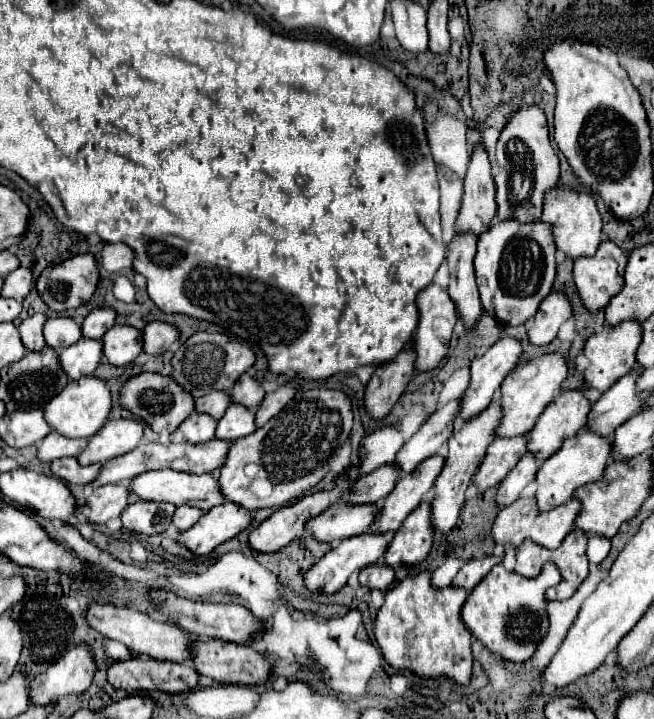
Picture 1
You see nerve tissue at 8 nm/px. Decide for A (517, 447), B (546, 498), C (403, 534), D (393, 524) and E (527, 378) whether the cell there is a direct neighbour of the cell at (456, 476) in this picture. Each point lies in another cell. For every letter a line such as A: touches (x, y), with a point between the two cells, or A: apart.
A: touches (482, 459)
B: apart
C: touches (432, 518)
D: touches (437, 477)
E: touches (501, 416)

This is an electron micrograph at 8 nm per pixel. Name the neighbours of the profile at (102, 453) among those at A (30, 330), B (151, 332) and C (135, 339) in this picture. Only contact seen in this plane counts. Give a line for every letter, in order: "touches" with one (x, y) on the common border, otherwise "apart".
A: apart
B: apart
C: apart

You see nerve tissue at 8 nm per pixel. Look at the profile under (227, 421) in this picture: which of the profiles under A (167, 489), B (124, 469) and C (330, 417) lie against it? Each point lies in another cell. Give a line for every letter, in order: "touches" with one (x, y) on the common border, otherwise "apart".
A: apart
B: touches (223, 439)
C: touches (244, 436)

